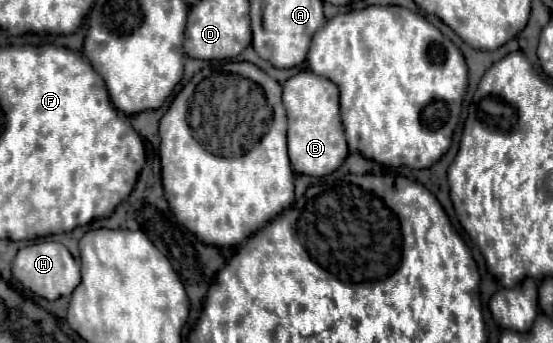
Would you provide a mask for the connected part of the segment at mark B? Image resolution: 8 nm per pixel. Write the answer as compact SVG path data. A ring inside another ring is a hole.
M309 70L295 74L283 84L283 104L289 116L289 160L297 174L327 176L347 158L347 142L339 118L339 88Z

